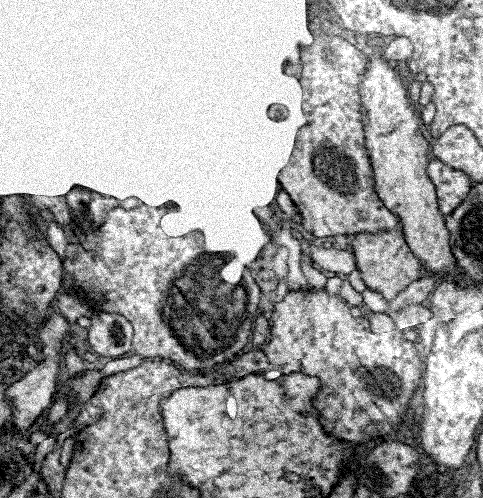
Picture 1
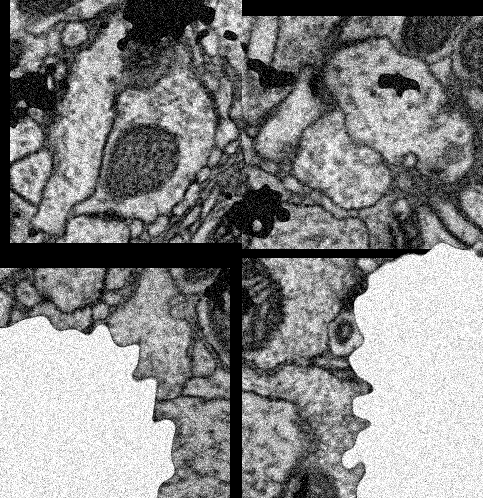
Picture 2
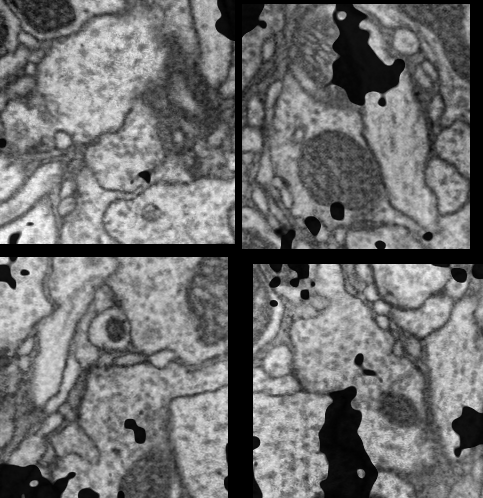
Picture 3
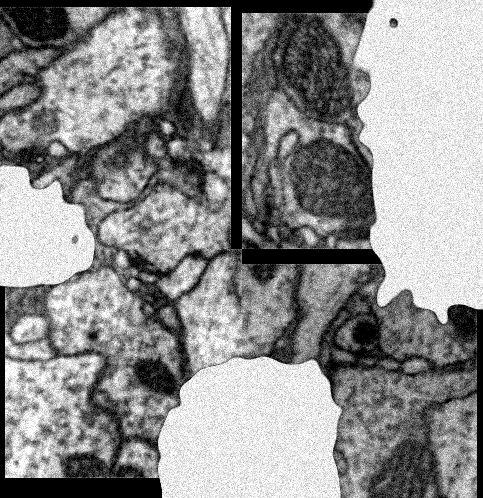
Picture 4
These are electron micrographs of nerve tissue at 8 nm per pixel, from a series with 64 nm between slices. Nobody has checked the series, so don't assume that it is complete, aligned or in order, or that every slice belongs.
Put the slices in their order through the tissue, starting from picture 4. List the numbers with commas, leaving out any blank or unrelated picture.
4, 3, 2, 1

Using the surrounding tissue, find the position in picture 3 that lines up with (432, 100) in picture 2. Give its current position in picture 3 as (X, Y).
(42, 80)

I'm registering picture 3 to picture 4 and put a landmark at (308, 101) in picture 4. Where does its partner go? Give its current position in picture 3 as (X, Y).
(317, 93)

